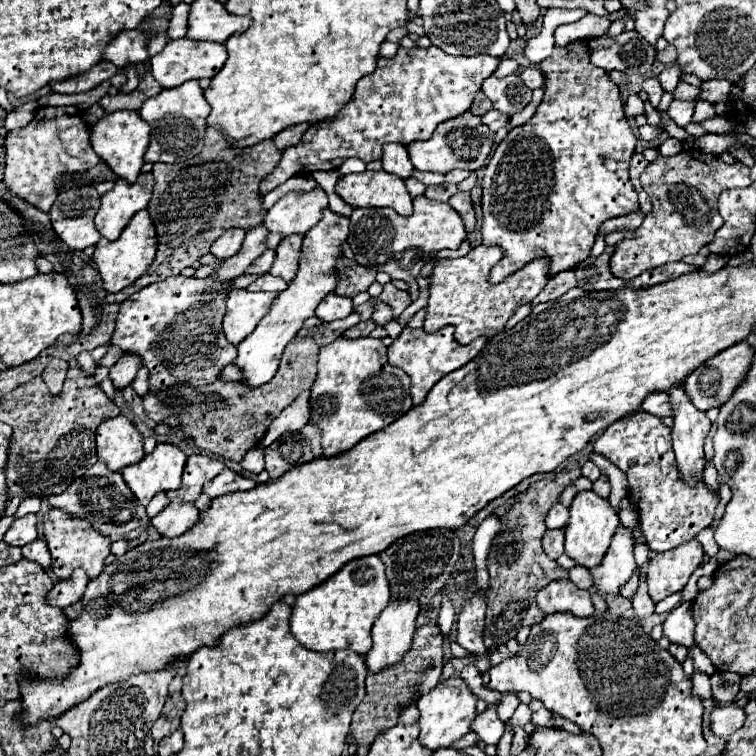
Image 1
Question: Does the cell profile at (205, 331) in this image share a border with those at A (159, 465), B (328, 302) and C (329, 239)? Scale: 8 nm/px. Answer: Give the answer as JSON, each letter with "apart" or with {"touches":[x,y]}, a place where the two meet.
{"A":"apart","B":"apart","C":{"touches":[237,354]}}

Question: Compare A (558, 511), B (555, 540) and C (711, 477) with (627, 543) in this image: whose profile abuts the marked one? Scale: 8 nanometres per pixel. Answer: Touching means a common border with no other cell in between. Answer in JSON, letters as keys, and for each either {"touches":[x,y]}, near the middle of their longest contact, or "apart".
{"A":"apart","B":"apart","C":"apart"}

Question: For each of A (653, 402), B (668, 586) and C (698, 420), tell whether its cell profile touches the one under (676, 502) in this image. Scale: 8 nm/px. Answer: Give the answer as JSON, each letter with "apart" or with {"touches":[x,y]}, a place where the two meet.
{"A":{"touches":[650,413]},"B":{"touches":[676,546]},"C":{"touches":[677,467]}}

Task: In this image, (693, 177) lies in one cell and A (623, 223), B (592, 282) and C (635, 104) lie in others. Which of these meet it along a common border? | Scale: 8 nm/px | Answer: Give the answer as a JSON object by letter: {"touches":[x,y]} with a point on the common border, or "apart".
{"A":{"touches":[641,223]},"B":{"touches":[610,268]},"C":"apart"}

